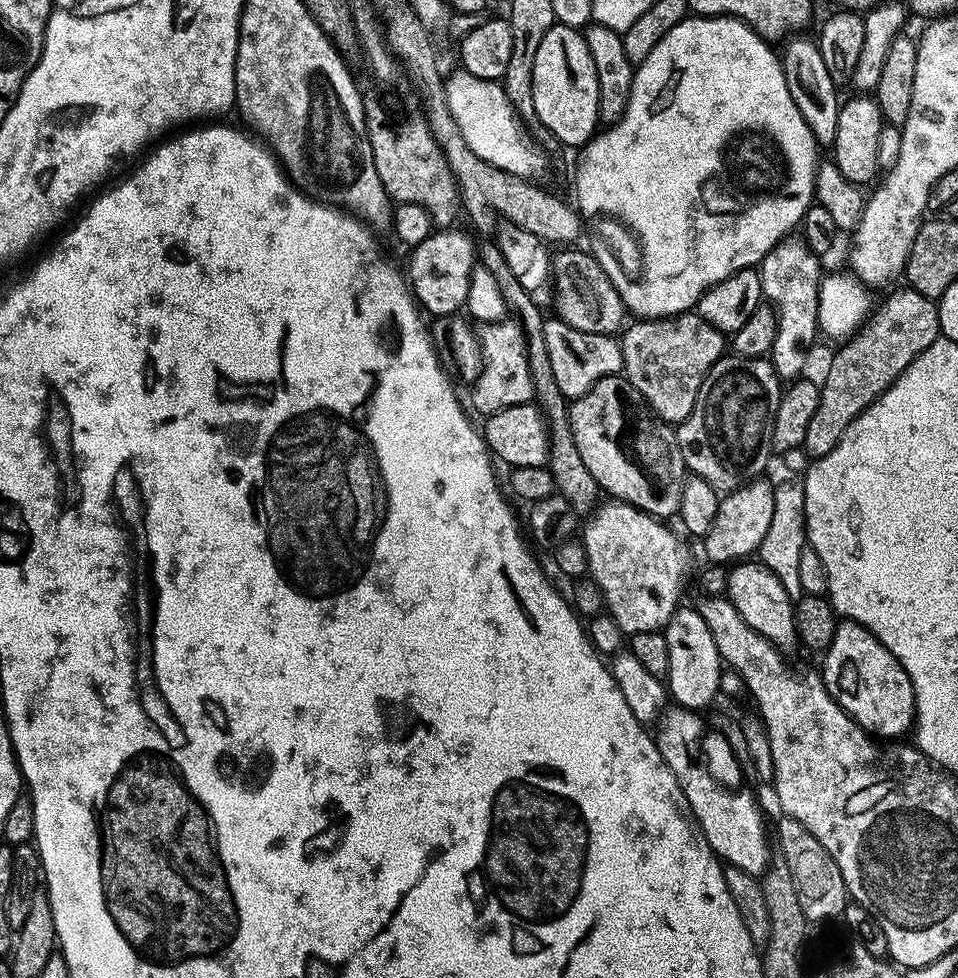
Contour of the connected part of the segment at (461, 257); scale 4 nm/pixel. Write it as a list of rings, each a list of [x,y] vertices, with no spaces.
[[[453,226],[451,228],[433,231],[431,236],[428,236],[422,242],[418,242],[411,249],[412,257],[408,260],[408,268],[406,267],[408,287],[411,288],[417,305],[432,318],[437,316],[451,317],[453,314],[459,313],[468,302],[468,291],[470,290],[472,274],[478,264],[478,244],[476,240],[472,241],[466,233],[459,232],[458,229],[459,227]]]

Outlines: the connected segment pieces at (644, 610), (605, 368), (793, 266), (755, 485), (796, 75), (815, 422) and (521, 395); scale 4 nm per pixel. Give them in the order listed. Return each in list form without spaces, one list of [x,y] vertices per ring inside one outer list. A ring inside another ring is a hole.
[[[615,498],[607,502],[609,504],[601,503],[587,517],[588,525],[584,524],[582,528],[588,576],[596,583],[598,590],[602,590],[607,615],[612,616],[624,634],[663,629],[671,621],[681,603],[680,587],[684,584],[684,556],[680,553],[680,540],[664,525],[667,523],[649,516],[641,508]]]
[[[559,318],[545,319],[544,330],[546,351],[550,358],[554,380],[569,401],[582,398],[582,394],[589,392],[594,382],[623,373],[622,350],[616,336],[586,334],[586,330],[574,330],[574,326]]]
[[[785,238],[775,244],[758,265],[764,300],[776,312],[776,337],[770,359],[784,382],[791,382],[803,373],[800,371],[808,360],[808,351],[818,337],[818,298],[822,279],[820,264],[821,257],[808,248],[803,238]]]
[[[764,478],[753,480],[751,484],[727,493],[721,499],[718,514],[714,514],[714,526],[710,526],[708,533],[702,537],[704,552],[712,559],[709,561],[713,565],[728,566],[743,561],[760,547],[774,511],[775,487],[766,481]]]
[[[800,34],[791,37],[784,45],[784,52],[781,51],[781,64],[784,77],[787,80],[787,89],[798,106],[799,113],[810,126],[819,147],[830,148],[837,134],[838,114],[840,113],[841,101],[838,98],[838,86],[830,77],[826,68],[826,62],[822,59],[819,45],[812,39],[804,38]]]
[[[901,286],[897,292],[892,292],[884,300],[884,305],[868,318],[864,327],[855,336],[839,345],[840,348],[832,356],[832,361],[828,364],[828,373],[820,384],[820,402],[818,404],[818,414],[814,414],[814,419],[810,421],[810,426],[806,429],[803,451],[809,452],[812,460],[821,460],[830,450],[838,446],[844,431],[863,412],[875,402],[880,395],[889,388],[898,377],[922,354],[922,350],[930,347],[935,340],[941,339],[940,323],[938,322],[937,301],[926,298],[918,294],[915,290],[907,286]]]
[[[506,318],[494,324],[480,324],[476,328],[482,354],[482,374],[471,385],[473,413],[481,412],[487,418],[510,406],[527,404],[533,399],[530,363],[527,362],[526,338],[515,319]]]

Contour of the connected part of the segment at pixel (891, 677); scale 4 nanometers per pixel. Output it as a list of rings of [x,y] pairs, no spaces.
[[[837,623],[830,646],[822,653],[822,660],[826,690],[831,692],[836,705],[852,717],[859,728],[888,742],[903,737],[900,735],[913,727],[916,699],[912,680],[898,658],[894,658],[894,654],[890,654],[890,650],[886,650],[886,646],[882,646],[882,642],[878,642],[878,638],[874,638],[862,625]]]

